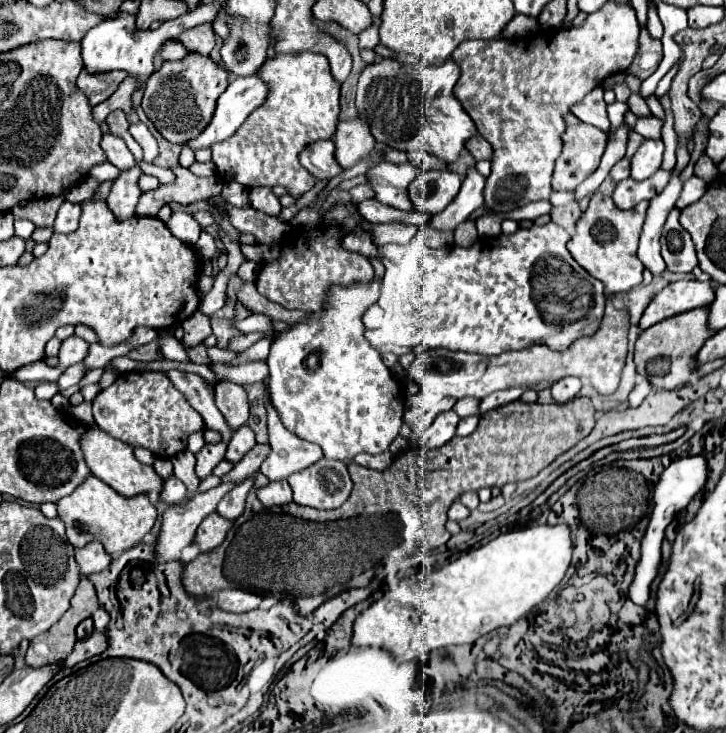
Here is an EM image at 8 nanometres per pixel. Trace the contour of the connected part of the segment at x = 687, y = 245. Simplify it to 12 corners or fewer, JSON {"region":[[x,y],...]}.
{"region":[[675,207],[663,225],[661,255],[669,271],[697,265],[691,235]]}

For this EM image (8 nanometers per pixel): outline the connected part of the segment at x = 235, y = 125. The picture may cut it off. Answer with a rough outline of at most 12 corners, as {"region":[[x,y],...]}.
{"region":[[257,75],[233,79],[211,123],[185,145],[229,139],[263,103]]}

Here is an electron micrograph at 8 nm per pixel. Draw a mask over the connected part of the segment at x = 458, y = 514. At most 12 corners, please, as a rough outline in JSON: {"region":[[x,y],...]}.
{"region":[[457,499],[449,507],[451,521],[469,517],[469,509]]}

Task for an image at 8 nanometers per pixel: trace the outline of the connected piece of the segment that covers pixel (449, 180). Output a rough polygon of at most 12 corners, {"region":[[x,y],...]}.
{"region":[[423,171],[409,185],[415,209],[435,215],[455,199],[463,175]]}

